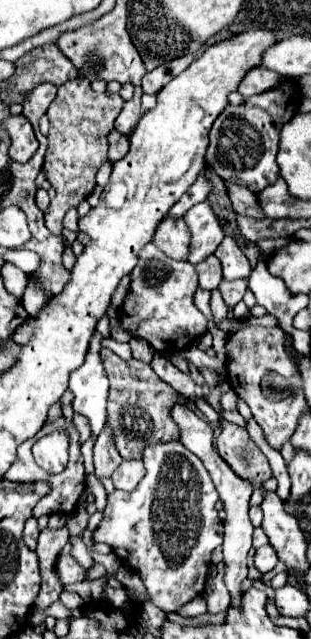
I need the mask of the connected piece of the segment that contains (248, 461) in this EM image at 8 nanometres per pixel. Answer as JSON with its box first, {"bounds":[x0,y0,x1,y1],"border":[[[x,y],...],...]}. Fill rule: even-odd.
{"bounds":[216,419,272,485],"border":[[[220,419],[220,423],[222,423],[222,433],[216,439],[218,441],[216,449],[220,457],[236,471],[236,475],[248,479],[252,485],[268,481],[272,477],[268,459],[248,437],[246,427],[238,427],[224,419]]]}

